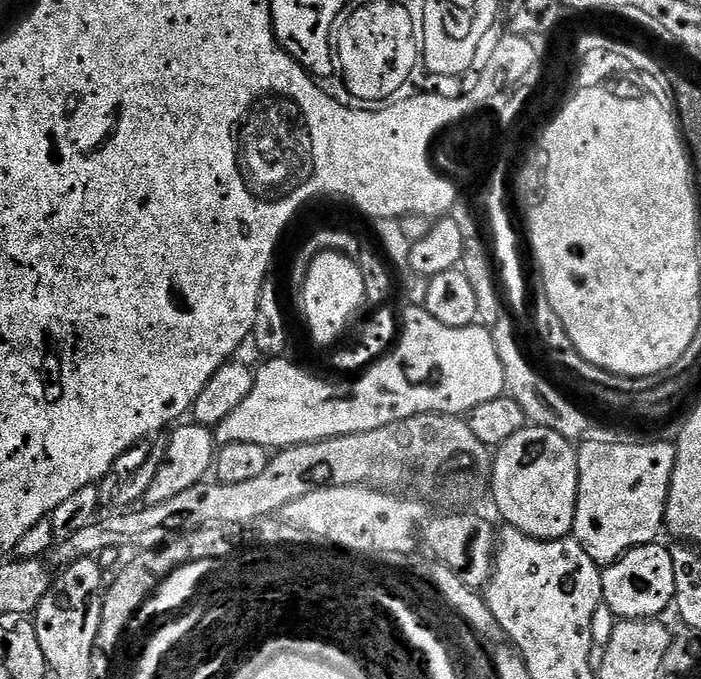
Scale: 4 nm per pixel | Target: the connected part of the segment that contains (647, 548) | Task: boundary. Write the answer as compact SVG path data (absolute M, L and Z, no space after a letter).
M653 542L634 546L613 564L601 571L603 603L615 614L617 621L655 620L673 607L676 599L674 586L674 560L669 545Z

